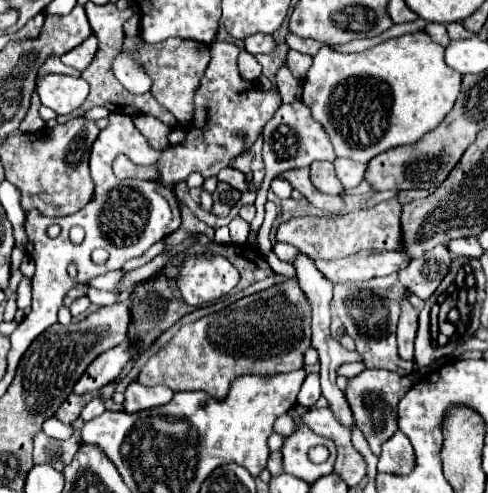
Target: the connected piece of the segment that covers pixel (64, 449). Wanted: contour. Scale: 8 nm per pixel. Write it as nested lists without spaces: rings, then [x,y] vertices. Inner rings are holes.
[[[77,418],[73,422],[75,432],[71,434],[69,440],[53,440],[47,438],[43,432],[39,432],[33,440],[33,460],[35,464],[51,464],[55,470],[63,472],[63,468],[73,460],[77,450],[81,448],[81,428],[83,428],[83,418]]]

